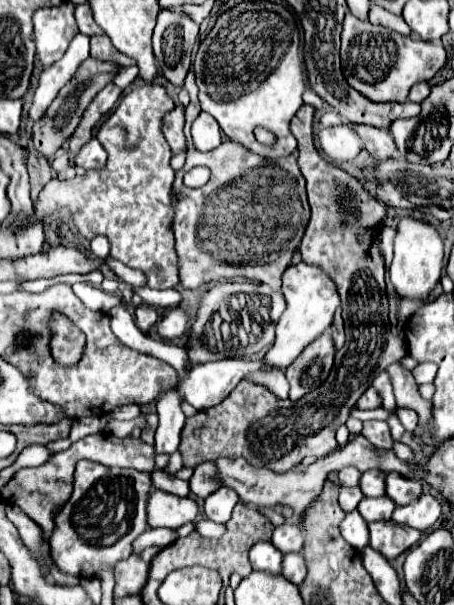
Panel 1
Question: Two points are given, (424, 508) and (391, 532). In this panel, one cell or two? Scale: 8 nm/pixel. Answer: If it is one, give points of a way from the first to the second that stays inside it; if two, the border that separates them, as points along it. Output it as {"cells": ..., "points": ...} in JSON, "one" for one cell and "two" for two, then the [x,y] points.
{"cells":"two","points":[[391,519],[394,522],[396,522],[396,524],[411,526],[412,528],[415,528],[416,530],[419,530],[421,533],[424,534]]}

